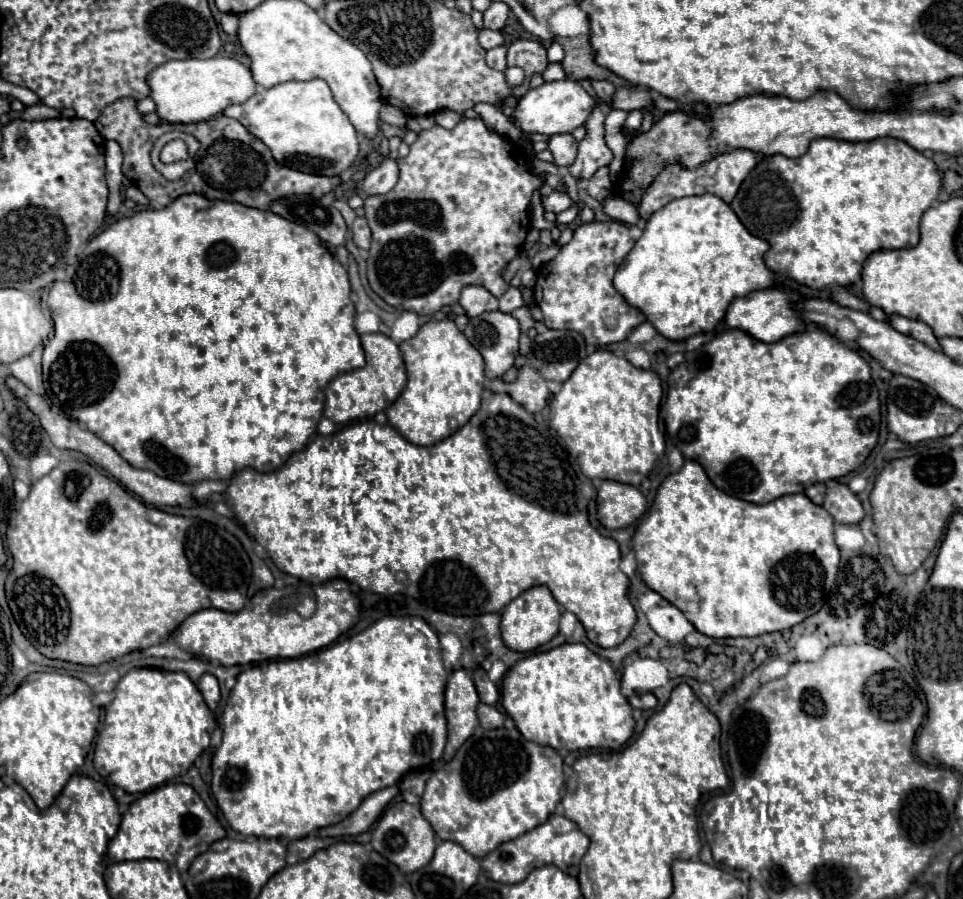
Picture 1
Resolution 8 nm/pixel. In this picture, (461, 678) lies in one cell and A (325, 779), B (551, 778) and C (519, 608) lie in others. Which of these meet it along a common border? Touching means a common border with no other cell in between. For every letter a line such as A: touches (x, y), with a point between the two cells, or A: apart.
A: touches (445, 715)
B: touches (462, 744)
C: apart

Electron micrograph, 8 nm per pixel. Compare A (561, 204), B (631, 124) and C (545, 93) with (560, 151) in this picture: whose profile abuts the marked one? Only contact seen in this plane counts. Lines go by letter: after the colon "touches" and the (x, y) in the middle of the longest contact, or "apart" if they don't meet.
A: apart
B: apart
C: touches (559, 133)

